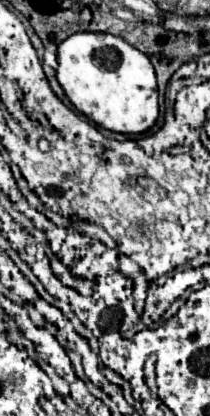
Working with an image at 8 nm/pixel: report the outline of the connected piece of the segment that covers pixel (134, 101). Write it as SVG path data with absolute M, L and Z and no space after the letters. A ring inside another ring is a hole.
M78 32L58 46L56 78L68 100L96 126L118 134L144 134L158 116L158 84L150 58L112 34Z

